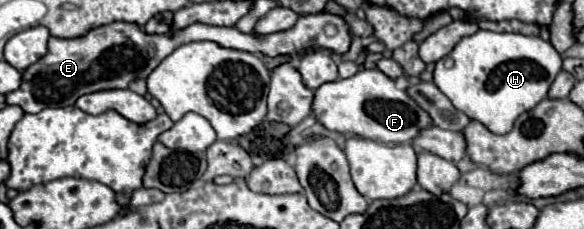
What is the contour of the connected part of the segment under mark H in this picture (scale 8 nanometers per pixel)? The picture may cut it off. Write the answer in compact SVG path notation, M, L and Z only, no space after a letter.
M477 31L475 35L463 37L457 47L449 53L453 65L445 67L445 59L439 59L435 63L433 71L433 83L441 89L441 93L469 119L475 119L483 123L493 133L509 133L513 129L513 121L533 109L541 99L547 97L549 85L553 83L553 77L561 71L561 55L553 49L549 41L543 41L541 37L527 37L517 33L493 33L493 31Z

